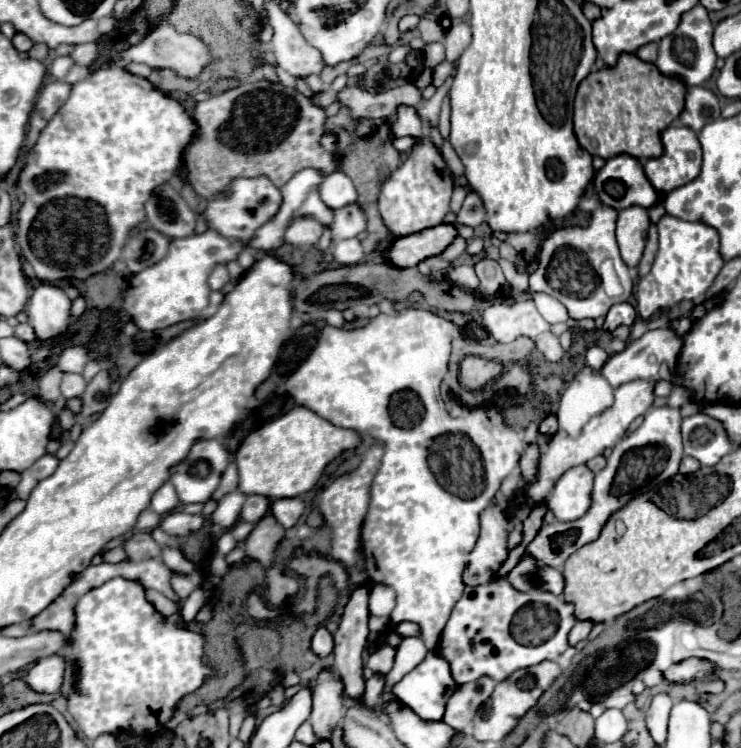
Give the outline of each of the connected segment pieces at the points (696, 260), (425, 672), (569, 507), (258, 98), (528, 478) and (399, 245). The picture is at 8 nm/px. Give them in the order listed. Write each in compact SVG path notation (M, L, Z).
M662 216L658 220L660 248L652 270L638 282L638 314L642 320L650 320L664 308L672 308L682 300L702 300L706 290L724 266L718 252L718 232L702 222L686 222L674 216Z
M430 652L424 662L420 662L412 672L408 672L398 684L392 686L392 694L402 700L404 706L410 706L418 716L428 716L428 720L442 720L446 702L456 690L456 682L450 676L448 662L440 658L436 652Z
M582 464L576 468L570 468L554 486L550 498L546 500L548 508L554 512L556 520L570 522L590 508L590 492L592 492L594 474Z
M258 80L254 84L240 84L234 90L228 90L220 96L210 96L204 102L196 104L194 120L198 124L198 134L190 142L184 152L184 164L188 170L188 182L202 198L212 200L216 192L224 192L228 184L236 176L268 176L276 188L282 188L296 172L304 168L320 168L324 176L332 174L338 164L330 152L326 152L320 144L322 126L326 122L326 114L322 108L316 108L306 96L300 96L296 90L282 84L272 84L268 80Z
M530 444L526 448L526 452L522 454L520 458L520 468L522 468L522 478L524 478L524 484L526 482L532 482L536 478L536 472L538 472L538 456L540 456L540 448L536 444Z
M452 224L426 228L424 232L416 232L412 236L394 238L382 256L390 264L396 264L396 268L412 268L430 256L438 256L456 234L458 232Z

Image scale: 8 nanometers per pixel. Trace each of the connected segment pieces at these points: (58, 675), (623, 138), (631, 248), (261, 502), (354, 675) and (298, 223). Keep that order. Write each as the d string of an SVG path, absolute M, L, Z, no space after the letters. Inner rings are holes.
M60 654L48 656L50 660L38 660L26 676L26 682L32 690L36 692L58 692L62 682L64 682L64 670L66 670L66 660Z
M622 54L616 68L590 72L588 78L580 82L574 100L576 138L584 150L604 160L618 154L630 154L642 162L648 158L656 158L664 152L660 132L680 116L680 112L684 110L684 96L686 96L686 84L682 80L676 80L676 76L664 76L654 64L640 60L636 54Z
M635 205L624 208L618 213L616 236L618 236L622 260L626 262L628 268L636 268L636 264L640 262L646 244L648 226L650 226L650 218L646 208Z
M248 496L242 510L240 520L244 522L258 522L270 508L270 500L266 496Z
M358 586L346 604L346 610L342 614L342 622L338 626L338 632L334 634L334 656L336 656L336 670L340 672L340 680L344 680L344 692L352 700L360 700L364 696L364 676L362 676L362 652L368 644L368 594L370 590L366 586Z
M298 218L286 230L286 242L292 246L316 246L322 236L322 226L312 218Z

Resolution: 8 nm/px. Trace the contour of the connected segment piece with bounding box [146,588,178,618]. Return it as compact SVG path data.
M148 588L148 590L146 590L146 596L148 596L148 602L156 608L156 612L160 612L164 618L168 618L168 616L172 616L174 612L178 612L178 604L172 602L172 600L168 600L164 594Z

